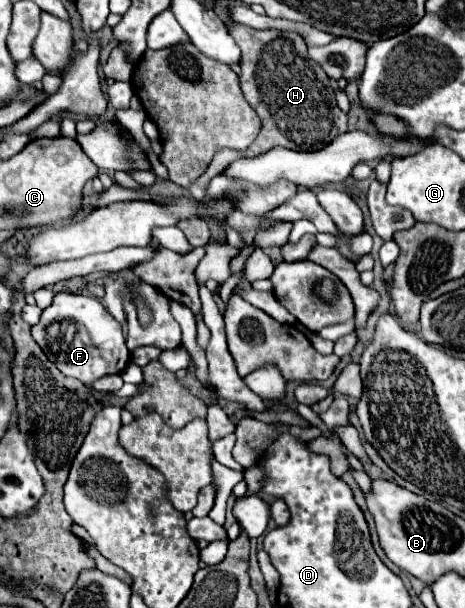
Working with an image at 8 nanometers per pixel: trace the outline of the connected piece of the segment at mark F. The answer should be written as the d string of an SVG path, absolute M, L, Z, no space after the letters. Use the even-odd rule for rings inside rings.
M56 293L50 307L42 311L40 323L32 327L34 341L42 347L48 359L56 363L56 367L74 379L80 379L84 385L92 385L96 379L112 373L122 373L124 367L130 363L130 353L124 343L122 325L104 309L104 305L92 295L80 293ZM50 323L60 325L60 339L50 341L46 327Z

